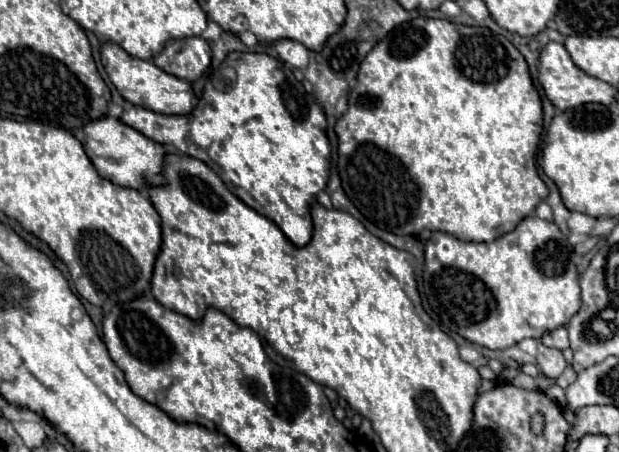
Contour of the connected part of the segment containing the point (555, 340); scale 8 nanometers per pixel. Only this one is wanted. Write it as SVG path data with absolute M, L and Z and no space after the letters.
M564 327L560 329L554 329L554 331L548 331L544 337L542 337L542 343L548 345L548 347L554 347L554 349L566 349L570 343L568 343L568 331Z

